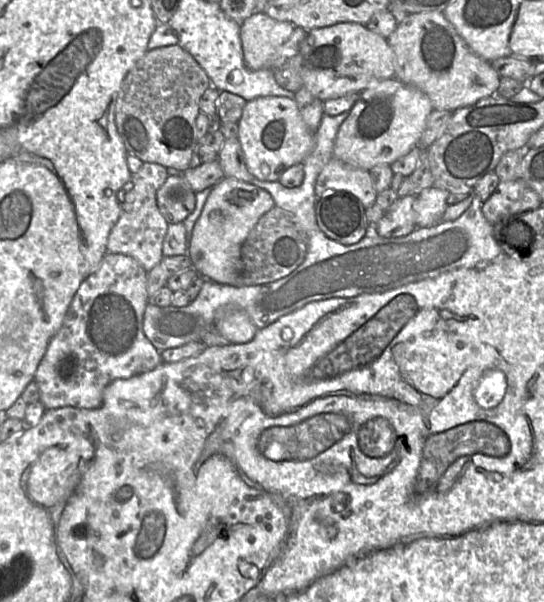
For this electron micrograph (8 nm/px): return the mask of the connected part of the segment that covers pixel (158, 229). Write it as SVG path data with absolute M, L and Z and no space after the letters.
M144 162L140 169L131 175L127 191L120 194L121 214L108 237L107 251L109 253L130 256L147 272L164 258L163 243L169 224L157 206L156 193L168 175L167 167L153 162Z

